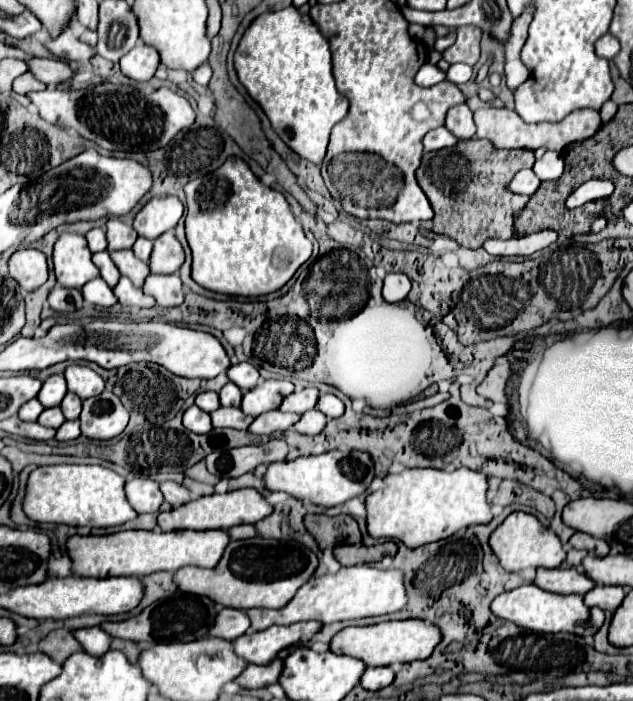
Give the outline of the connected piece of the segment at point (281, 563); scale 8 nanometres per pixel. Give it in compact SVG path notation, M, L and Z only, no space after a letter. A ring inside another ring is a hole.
M249 538L229 542L221 562L207 570L199 566L185 566L175 572L179 590L209 596L211 600L229 608L283 608L295 596L295 592L307 584L319 566L319 558L313 550L295 540L271 540Z

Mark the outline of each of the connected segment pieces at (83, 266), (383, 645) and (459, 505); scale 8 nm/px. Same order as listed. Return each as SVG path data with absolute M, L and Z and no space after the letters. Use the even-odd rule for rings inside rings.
M63 232L55 242L53 252L57 282L65 288L81 290L89 280L99 276L99 268L91 262L91 250L85 236L75 232Z
M409 618L401 622L381 622L375 626L363 628L345 628L331 640L331 650L335 654L347 654L363 660L367 666L391 666L397 662L413 662L423 660L433 654L433 650L441 644L443 634L439 626L425 624L419 618Z
M405 468L399 474L389 474L383 480L383 488L367 496L369 536L397 538L407 548L419 548L449 538L471 524L487 524L493 518L487 490L487 476L469 468L457 468L453 472L439 468Z

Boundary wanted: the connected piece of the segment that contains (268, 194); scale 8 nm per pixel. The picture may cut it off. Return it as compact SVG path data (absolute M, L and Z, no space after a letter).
M229 158L219 170L199 176L185 186L187 194L187 242L193 252L193 280L213 292L228 296L260 297L285 286L297 268L311 256L311 240L305 236L301 224L293 216L285 196L269 186L263 186L259 178L249 170L241 158Z

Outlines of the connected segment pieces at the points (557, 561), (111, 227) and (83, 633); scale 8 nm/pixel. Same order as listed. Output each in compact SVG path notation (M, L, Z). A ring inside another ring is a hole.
M525 512L509 514L505 522L491 534L489 544L499 558L499 564L509 572L519 572L525 568L559 568L567 558L559 536L545 528L533 514Z
M109 218L107 220L107 250L113 252L113 250L125 250L125 248L133 248L137 240L137 232L133 226L125 224L123 220L119 218Z
M91 626L91 628L81 628L73 632L75 638L81 642L85 652L91 656L103 656L111 648L111 636L103 632L101 626Z

